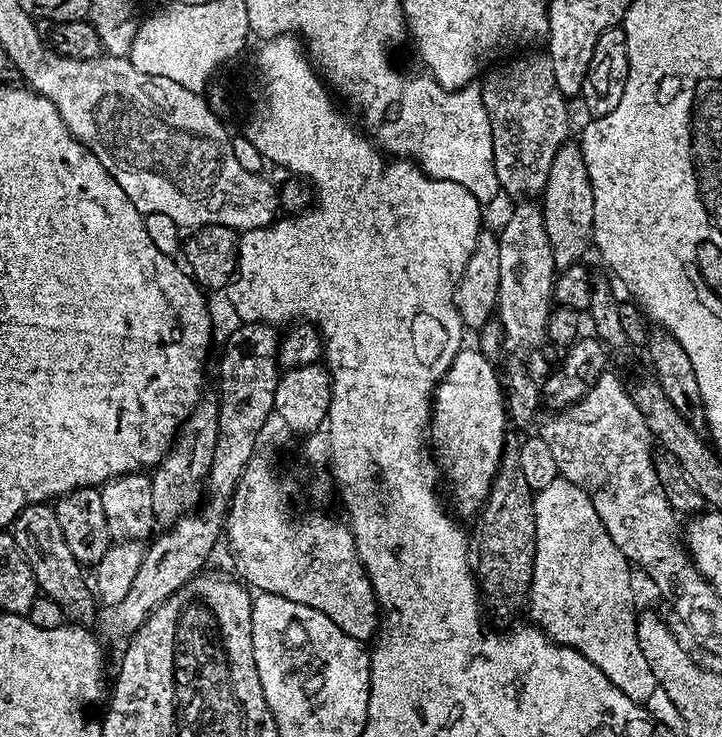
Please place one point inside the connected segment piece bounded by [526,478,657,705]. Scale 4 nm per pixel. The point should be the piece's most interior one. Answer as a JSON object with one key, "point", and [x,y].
{"point":[581,596]}

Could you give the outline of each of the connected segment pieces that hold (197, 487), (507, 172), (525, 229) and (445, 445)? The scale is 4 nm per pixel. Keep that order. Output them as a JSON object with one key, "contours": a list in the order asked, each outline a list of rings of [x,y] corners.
{"contours":[[[[205,395],[181,423],[172,447],[168,449],[168,455],[155,465],[150,476],[153,486],[153,514],[161,525],[162,523],[164,526],[171,525],[181,516],[191,513],[201,503],[202,482],[207,481],[214,458],[219,413],[219,399],[215,395]]],[[[540,54],[540,56],[520,56],[520,57],[519,56],[520,55],[517,55],[515,58],[512,58],[512,59],[517,58],[517,60],[512,60],[509,62],[509,64],[504,64],[501,66],[501,68],[494,69],[493,72],[490,73],[488,77],[486,77],[487,75],[485,75],[483,77],[483,80],[485,79],[484,84],[481,83],[479,85],[479,89],[480,89],[480,93],[482,94],[482,102],[486,106],[486,114],[490,118],[490,130],[492,131],[492,145],[494,146],[494,170],[498,174],[498,182],[500,183],[501,193],[507,194],[507,192],[509,192],[509,194],[512,196],[520,196],[520,197],[516,197],[516,198],[536,198],[536,197],[539,197],[541,195],[541,193],[543,193],[544,187],[546,186],[546,182],[548,181],[548,175],[550,174],[550,166],[554,162],[554,154],[558,154],[558,150],[569,139],[569,136],[568,136],[568,104],[569,104],[569,101],[558,90],[558,82],[554,82],[554,66],[550,62],[550,58],[548,57],[547,54]]],[[[520,202],[512,212],[512,217],[504,224],[504,229],[499,229],[498,239],[498,302],[496,312],[500,325],[504,327],[504,342],[512,352],[525,354],[535,348],[545,347],[548,335],[546,334],[546,322],[553,310],[552,285],[556,283],[558,269],[554,262],[554,254],[547,237],[546,226],[541,212],[541,205],[536,202]]],[[[465,347],[454,358],[448,372],[440,379],[432,397],[432,415],[430,417],[430,440],[436,443],[435,455],[448,467],[448,480],[452,483],[452,496],[456,499],[456,508],[479,513],[482,502],[488,499],[492,491],[492,479],[496,477],[496,468],[500,464],[500,456],[504,453],[504,437],[510,421],[505,411],[504,389],[500,387],[501,377],[494,370],[491,361],[475,347]]]]}

